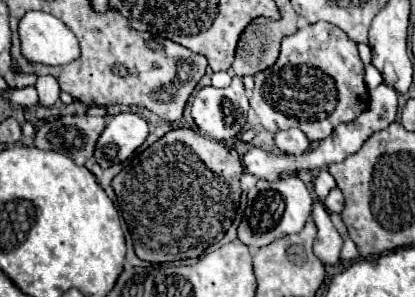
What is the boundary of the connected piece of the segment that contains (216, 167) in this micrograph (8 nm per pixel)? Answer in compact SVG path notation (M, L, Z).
M186 127L166 133L162 139L144 149L138 157L128 161L124 169L112 179L112 189L116 193L120 213L132 235L136 255L142 261L166 263L200 257L210 245L218 243L236 215L236 207L240 203L242 171L244 167L240 165L240 155L234 149L224 147L210 137L204 137Z

